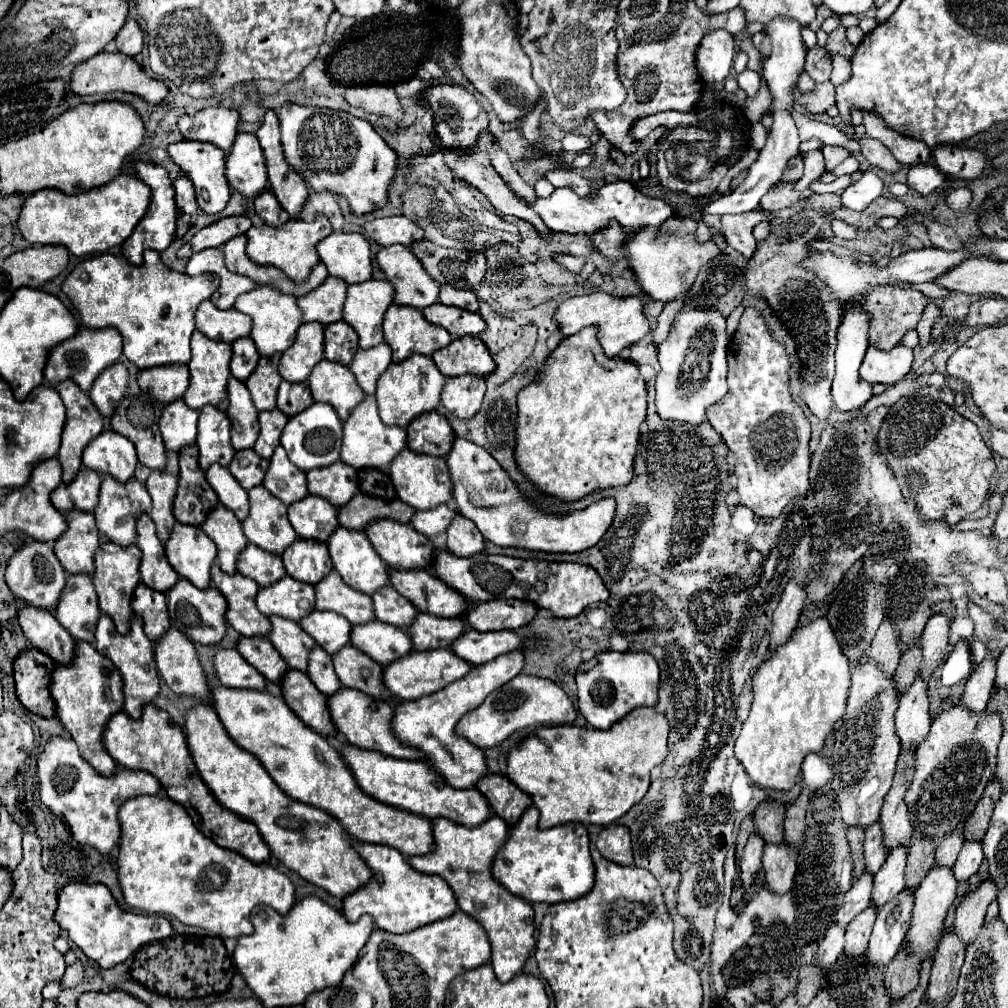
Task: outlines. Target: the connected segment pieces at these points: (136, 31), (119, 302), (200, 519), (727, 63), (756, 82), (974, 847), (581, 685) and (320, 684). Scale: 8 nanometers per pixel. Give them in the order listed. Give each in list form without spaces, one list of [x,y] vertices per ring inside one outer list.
[[[128,18],[124,28],[118,32],[116,46],[118,46],[118,52],[128,54],[128,56],[136,56],[136,54],[142,52],[142,48],[144,48],[144,32],[142,32],[140,24],[134,18]]]
[[[146,250],[144,264],[140,268],[128,264],[124,256],[112,256],[112,254],[100,254],[84,260],[68,274],[66,282],[62,284],[62,292],[72,300],[86,328],[92,330],[116,328],[124,338],[124,356],[132,364],[136,364],[138,370],[148,370],[156,366],[190,362],[190,336],[194,332],[194,312],[200,306],[200,302],[208,300],[216,292],[218,284],[220,280],[216,274],[188,276],[174,272],[162,264],[160,254]]]
[[[192,444],[180,452],[180,488],[174,500],[174,518],[180,524],[202,526],[216,504],[218,496],[206,482],[198,466],[198,446]]]
[[[726,30],[708,32],[696,50],[696,70],[706,84],[718,84],[728,76],[736,52],[734,36]]]
[[[744,70],[738,74],[738,86],[748,94],[748,98],[752,98],[760,88],[760,74],[754,70]]]
[[[966,840],[962,850],[960,850],[960,856],[954,864],[954,876],[958,882],[962,880],[968,880],[972,874],[978,872],[980,864],[984,860],[984,844],[982,840]]]
[[[600,652],[592,660],[582,662],[576,674],[578,706],[590,726],[608,730],[616,720],[622,720],[636,708],[658,704],[660,672],[656,660],[646,652]]]
[[[314,646],[314,650],[310,652],[310,660],[308,660],[306,674],[310,676],[310,680],[314,682],[314,686],[322,694],[326,694],[326,696],[336,694],[342,688],[336,672],[334,672],[332,656],[326,654],[320,646]]]

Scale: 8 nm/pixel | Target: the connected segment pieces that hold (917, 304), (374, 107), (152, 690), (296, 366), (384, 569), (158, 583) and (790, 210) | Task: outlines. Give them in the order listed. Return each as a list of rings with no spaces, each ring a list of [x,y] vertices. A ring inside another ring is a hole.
[[[882,286],[882,288],[874,288],[866,300],[864,300],[864,308],[872,314],[872,324],[870,324],[870,344],[876,344],[882,350],[892,348],[892,344],[896,346],[904,334],[914,328],[920,320],[920,314],[924,310],[924,306],[928,304],[928,300],[918,292],[918,290],[906,290],[900,286]]]
[[[352,86],[352,88],[346,88],[344,98],[350,106],[358,106],[370,114],[386,116],[386,118],[392,118],[396,122],[400,122],[404,118],[404,110],[398,102],[394,88],[388,88],[388,86]]]
[[[100,616],[98,628],[96,628],[96,650],[110,658],[114,666],[118,668],[122,680],[124,680],[124,710],[128,716],[138,720],[142,716],[142,708],[152,704],[158,698],[160,692],[160,678],[158,678],[158,668],[154,662],[154,646],[144,634],[144,626],[140,616],[134,616],[132,620],[132,630],[128,636],[122,636],[116,632],[116,626],[108,616]]]
[[[318,322],[302,324],[294,344],[280,358],[280,376],[290,382],[306,382],[312,368],[324,358],[324,326]]]
[[[338,528],[330,540],[328,540],[328,550],[330,550],[330,558],[334,568],[338,570],[338,574],[342,576],[342,580],[358,590],[364,592],[368,596],[372,596],[374,592],[378,592],[380,588],[390,584],[390,572],[388,566],[380,560],[380,556],[376,556],[376,550],[372,548],[368,536],[364,532],[354,532],[354,530],[346,530],[346,528]]]
[[[142,514],[138,518],[136,528],[138,528],[138,548],[142,550],[142,564],[140,564],[142,582],[148,588],[166,594],[180,576],[168,564],[168,558],[164,556],[164,544],[158,540],[154,522],[150,520],[148,514]]]
[[[792,206],[776,212],[764,212],[764,210],[754,210],[746,214],[728,214],[722,216],[722,234],[726,242],[738,250],[742,256],[750,258],[756,250],[756,240],[752,236],[752,228],[760,220],[772,220],[774,217],[790,219],[798,213],[798,210]]]

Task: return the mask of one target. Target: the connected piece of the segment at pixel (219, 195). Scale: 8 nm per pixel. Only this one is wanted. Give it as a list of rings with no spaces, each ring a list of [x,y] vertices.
[[[188,140],[170,144],[168,146],[168,154],[170,154],[172,162],[176,162],[186,176],[190,176],[190,180],[194,184],[194,190],[196,190],[196,200],[198,200],[200,208],[206,214],[222,212],[226,208],[228,200],[230,200],[230,186],[228,186],[226,174],[224,174],[226,154],[220,148],[216,148],[214,144],[208,144],[208,142],[188,142]]]

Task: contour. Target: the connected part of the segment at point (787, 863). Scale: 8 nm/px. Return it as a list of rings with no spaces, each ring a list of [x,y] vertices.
[[[786,842],[764,846],[762,870],[766,876],[766,884],[774,892],[784,894],[790,890],[796,874],[796,858],[798,858],[798,850]]]

